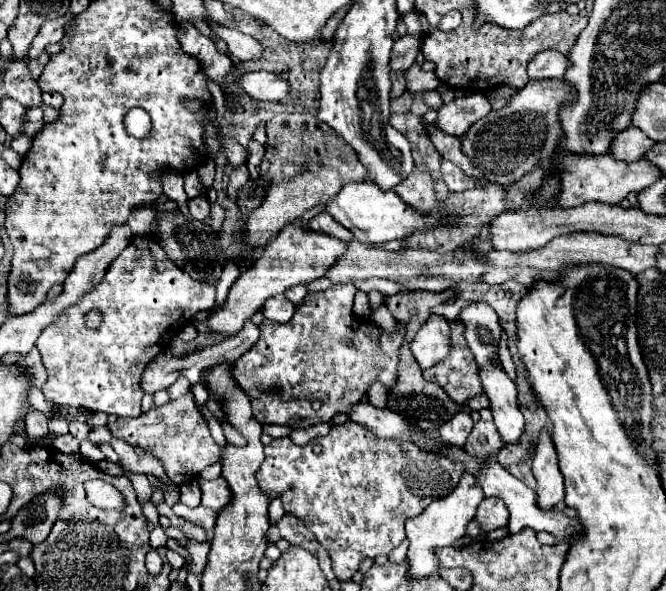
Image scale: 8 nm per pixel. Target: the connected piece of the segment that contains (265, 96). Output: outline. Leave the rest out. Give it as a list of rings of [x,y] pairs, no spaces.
[[[257,71],[257,73],[247,73],[239,85],[253,97],[259,101],[281,101],[289,95],[289,81],[283,79],[277,73],[269,73],[269,71]]]

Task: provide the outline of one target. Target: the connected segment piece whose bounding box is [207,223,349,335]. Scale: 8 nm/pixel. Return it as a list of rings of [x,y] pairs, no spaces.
[[[299,223],[283,227],[277,239],[273,239],[263,249],[261,257],[257,257],[247,269],[241,271],[239,279],[229,289],[223,309],[207,319],[209,329],[223,335],[235,335],[269,297],[275,297],[293,285],[311,283],[315,279],[325,277],[325,271],[329,271],[329,267],[333,267],[333,263],[341,259],[341,251],[345,251],[345,247],[349,247],[349,243],[333,239],[325,233],[317,233],[313,229],[305,229]]]

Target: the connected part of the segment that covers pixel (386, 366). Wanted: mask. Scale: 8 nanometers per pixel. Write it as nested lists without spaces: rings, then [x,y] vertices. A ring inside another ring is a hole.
[[[337,285],[327,291],[317,293],[317,301],[309,293],[301,305],[297,305],[295,315],[289,323],[275,323],[275,321],[263,321],[259,325],[261,337],[257,345],[251,347],[241,359],[233,363],[233,377],[241,385],[241,389],[249,395],[253,417],[259,423],[279,423],[287,427],[311,427],[317,423],[329,421],[337,413],[351,411],[353,405],[363,401],[367,395],[367,389],[371,383],[379,381],[387,389],[391,389],[397,381],[397,365],[399,365],[399,347],[405,339],[405,325],[397,323],[397,329],[393,333],[387,333],[385,329],[379,329],[379,337],[373,339],[371,331],[373,325],[361,317],[353,317],[353,297],[355,297],[353,285]]]

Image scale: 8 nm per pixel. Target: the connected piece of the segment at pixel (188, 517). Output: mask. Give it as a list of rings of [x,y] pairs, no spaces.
[[[177,501],[173,505],[173,513],[179,515],[181,519],[185,519],[185,521],[191,521],[191,523],[203,527],[205,531],[211,531],[213,525],[215,525],[215,511],[209,511],[203,505],[199,505],[199,507],[187,507],[181,501]]]

